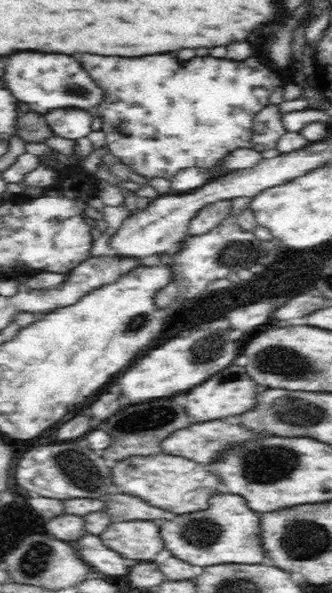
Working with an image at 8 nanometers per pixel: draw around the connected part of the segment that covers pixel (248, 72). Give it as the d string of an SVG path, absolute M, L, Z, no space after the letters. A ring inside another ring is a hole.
M176 52L150 54L144 58L98 54L84 54L80 58L84 58L82 62L84 66L88 66L88 72L106 90L106 104L100 106L94 114L103 122L102 131L106 133L106 146L112 155L120 158L131 170L148 178L162 177L170 180L178 170L194 165L198 165L198 168L212 169L212 173L215 173L217 162L231 150L252 149L253 118L270 104L268 97L274 94L274 90L283 86L279 75L276 76L276 72L260 64L258 58L232 62L226 58L212 56L178 58Z

